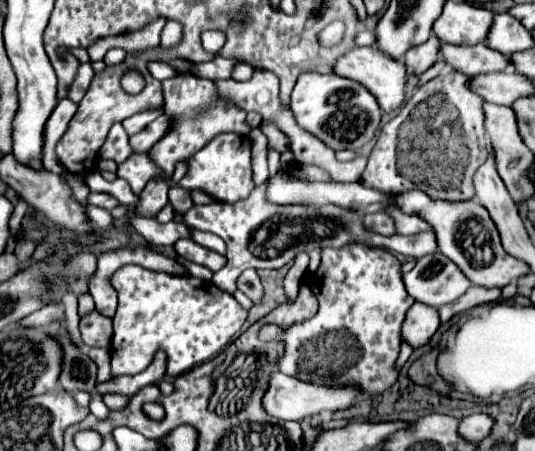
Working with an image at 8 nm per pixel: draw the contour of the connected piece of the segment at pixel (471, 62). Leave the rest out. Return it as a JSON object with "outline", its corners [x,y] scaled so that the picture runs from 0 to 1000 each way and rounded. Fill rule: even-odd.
{"outline":[[[824,100],[824,122],[836,144],[843,144],[850,157],[865,166],[895,166],[895,162],[918,162],[918,157],[948,157],[955,140],[944,122],[914,109],[910,100]]]}

